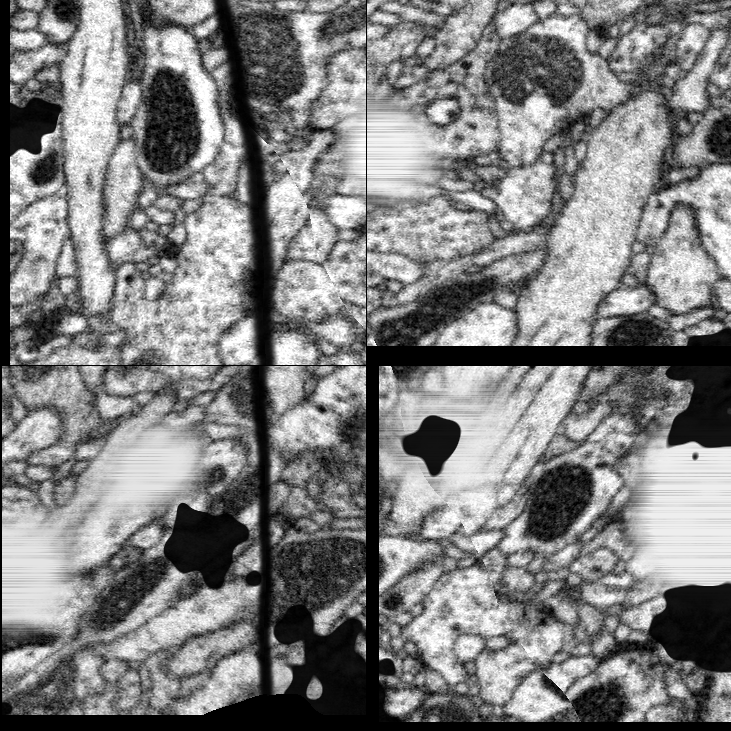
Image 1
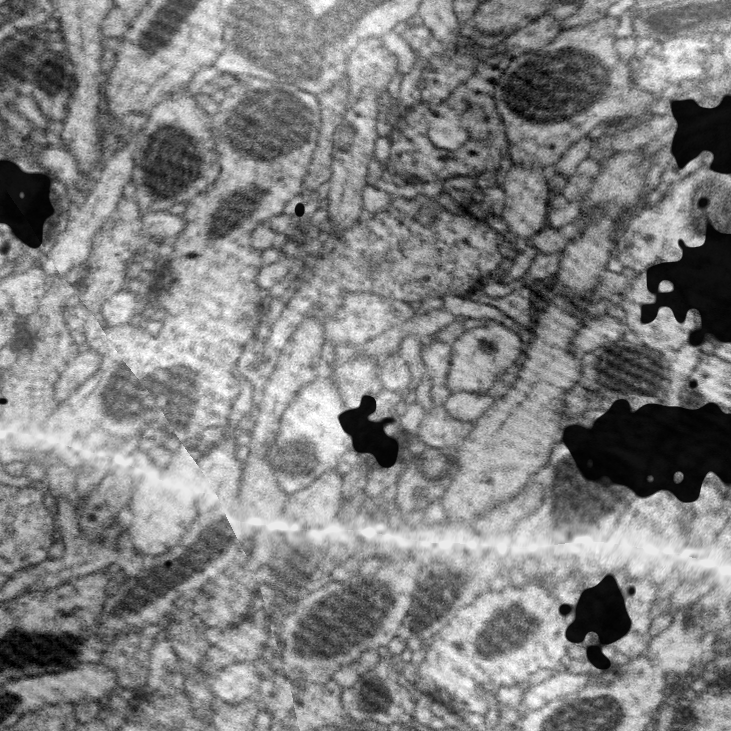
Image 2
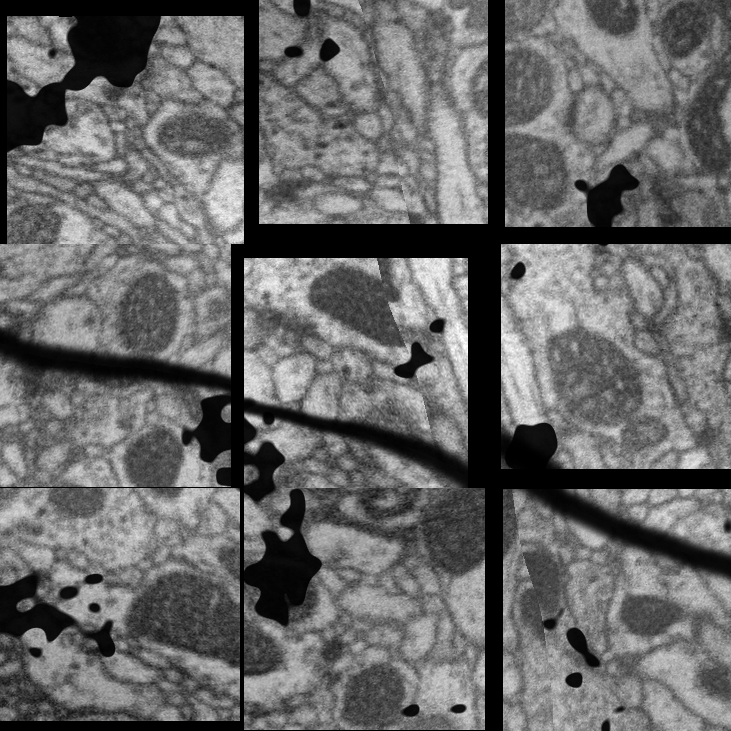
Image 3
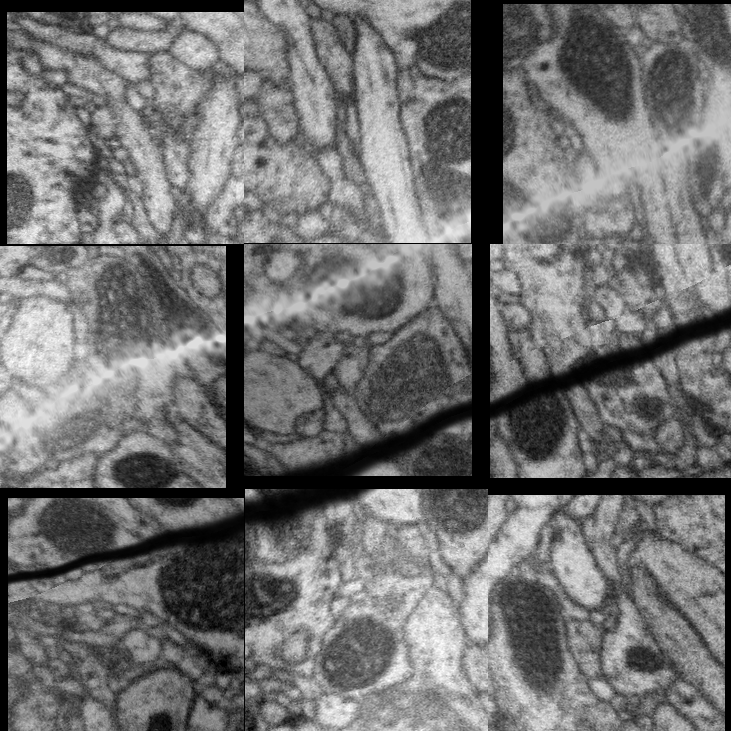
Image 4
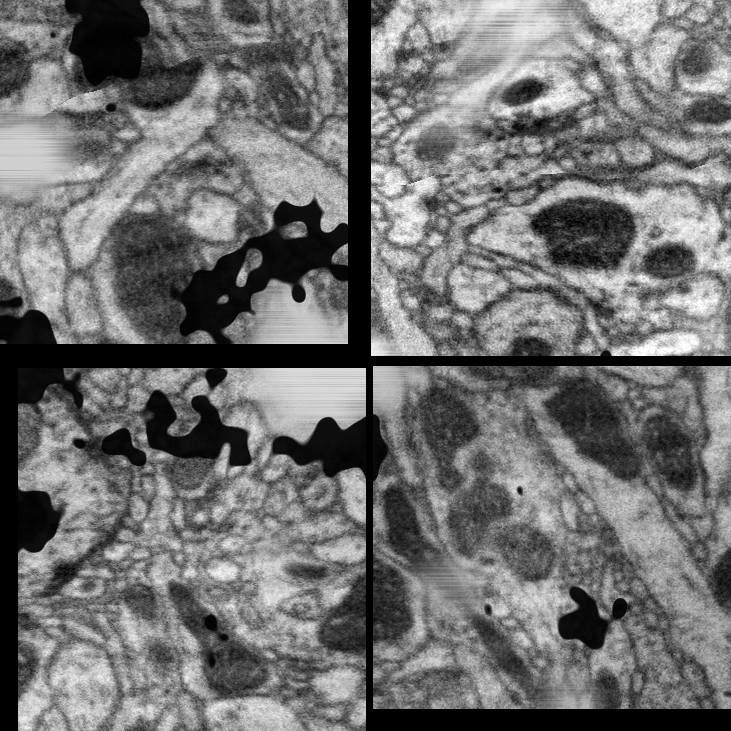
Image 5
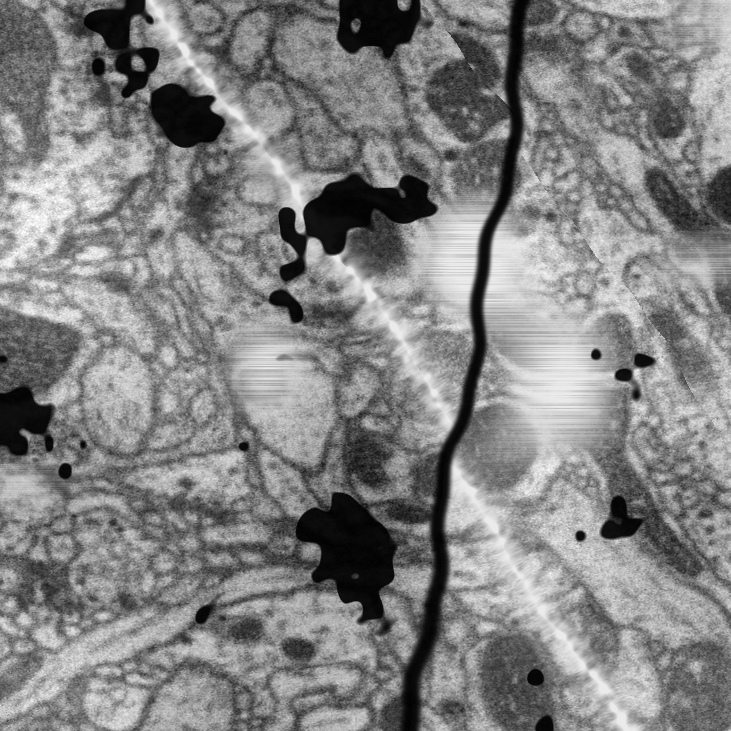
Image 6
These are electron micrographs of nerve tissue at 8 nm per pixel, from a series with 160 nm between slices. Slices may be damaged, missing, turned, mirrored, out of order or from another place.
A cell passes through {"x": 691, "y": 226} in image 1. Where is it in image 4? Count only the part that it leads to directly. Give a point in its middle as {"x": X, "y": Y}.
{"x": 38, "y": 344}

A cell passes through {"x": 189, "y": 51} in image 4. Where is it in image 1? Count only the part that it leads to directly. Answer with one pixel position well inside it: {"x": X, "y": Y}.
{"x": 514, "y": 20}

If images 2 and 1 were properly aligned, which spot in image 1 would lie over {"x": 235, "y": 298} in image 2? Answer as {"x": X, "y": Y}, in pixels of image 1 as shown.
{"x": 234, "y": 266}

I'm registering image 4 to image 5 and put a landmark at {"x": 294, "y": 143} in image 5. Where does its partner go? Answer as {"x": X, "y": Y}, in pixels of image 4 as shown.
{"x": 651, "y": 521}

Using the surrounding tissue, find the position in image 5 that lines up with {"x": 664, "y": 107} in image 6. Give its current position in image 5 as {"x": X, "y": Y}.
{"x": 684, "y": 483}

